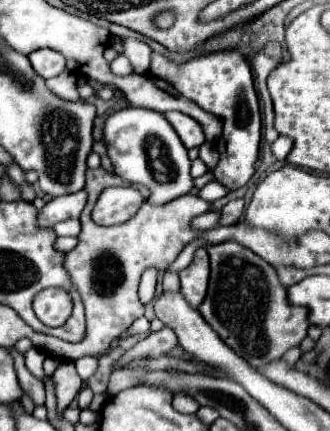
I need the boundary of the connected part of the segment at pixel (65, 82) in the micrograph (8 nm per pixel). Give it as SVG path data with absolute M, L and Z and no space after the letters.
M63 71L61 75L57 75L53 79L47 79L45 83L61 99L65 99L65 101L79 101L79 93L75 91L75 81L77 81L77 77L71 71Z

